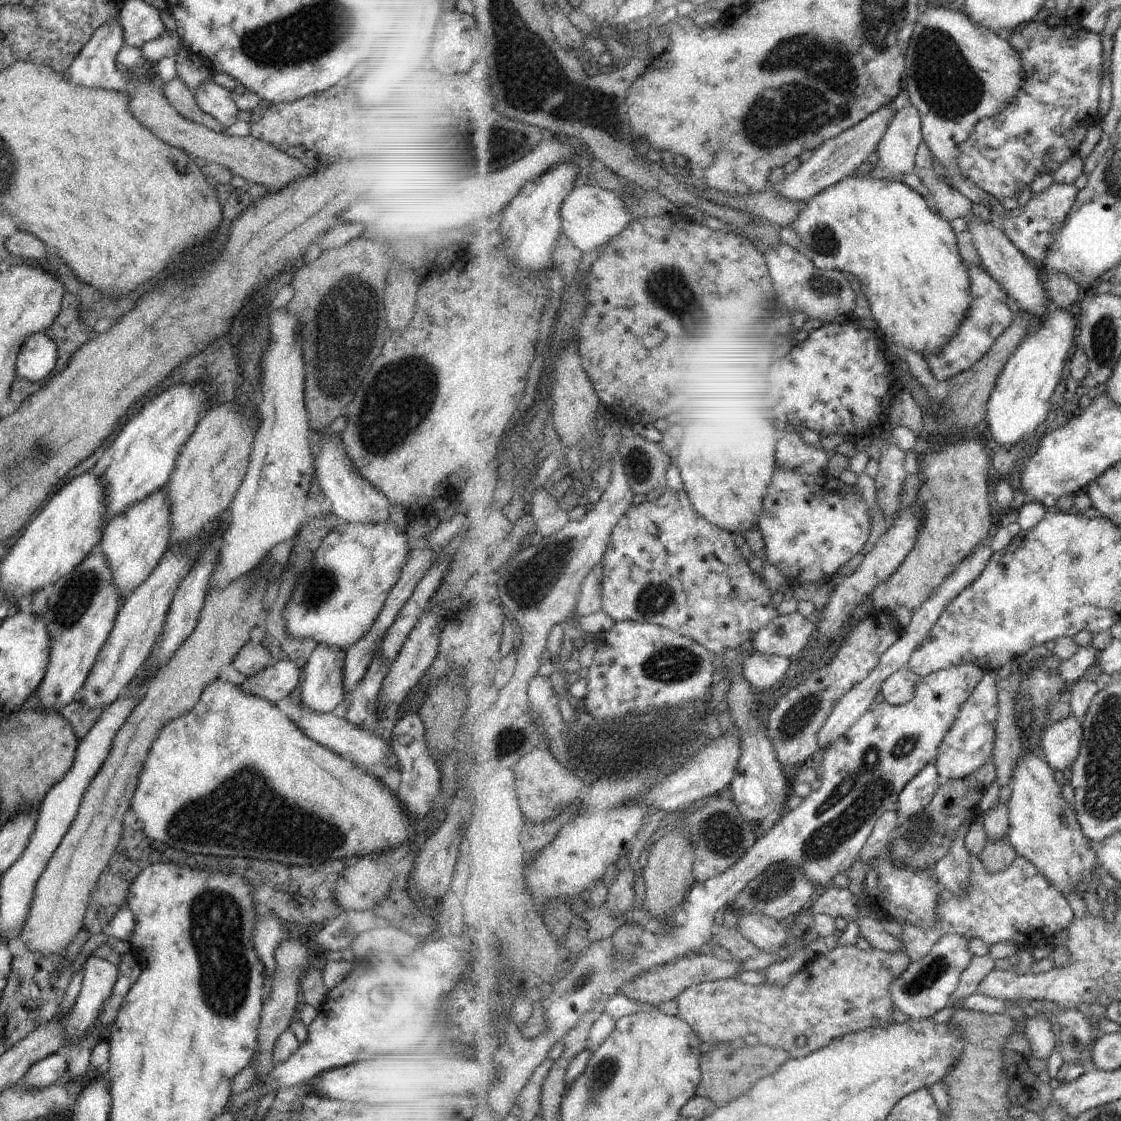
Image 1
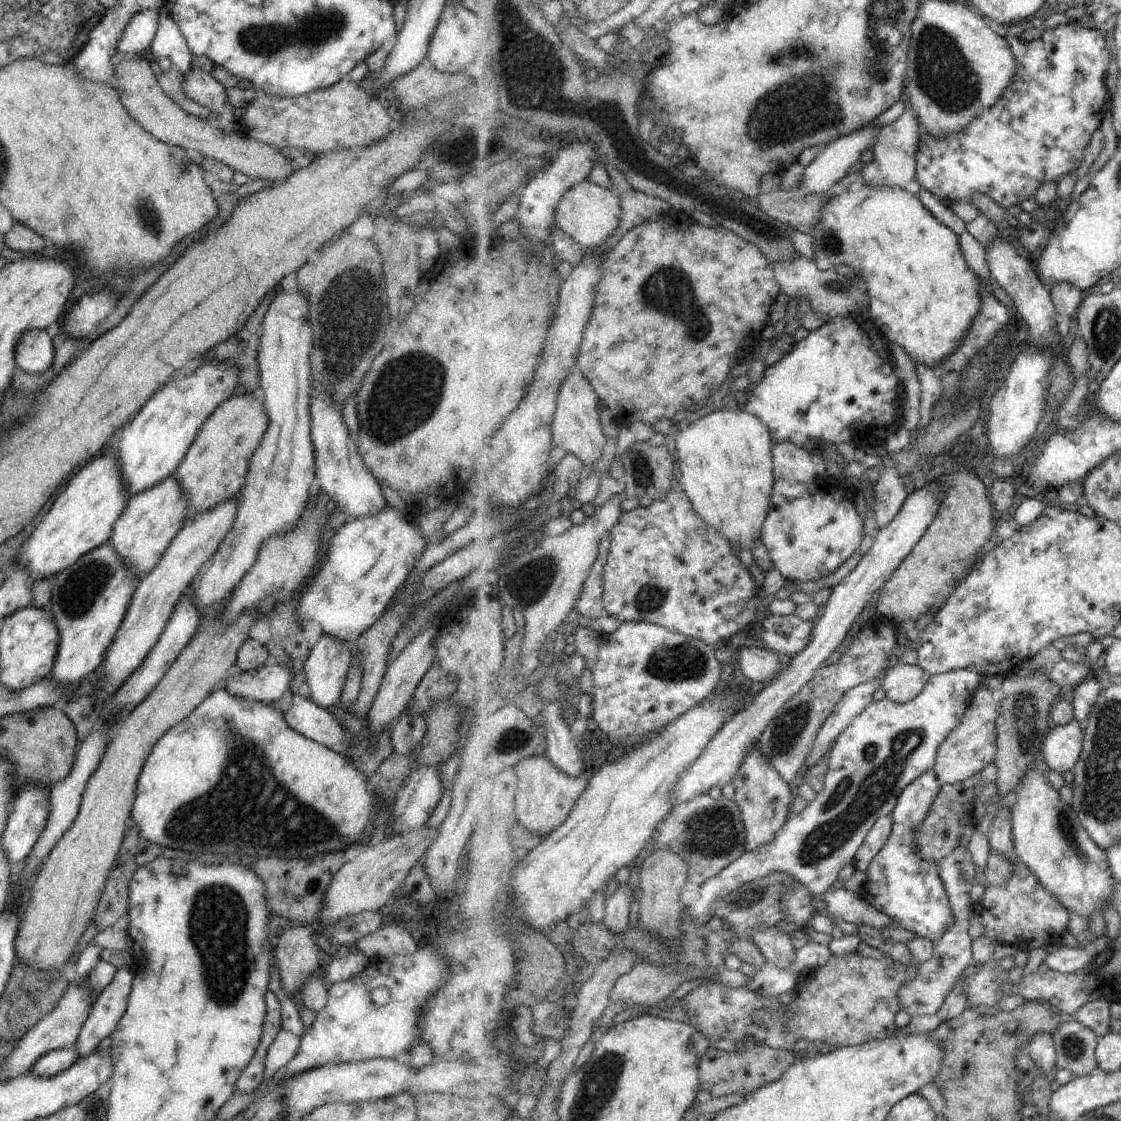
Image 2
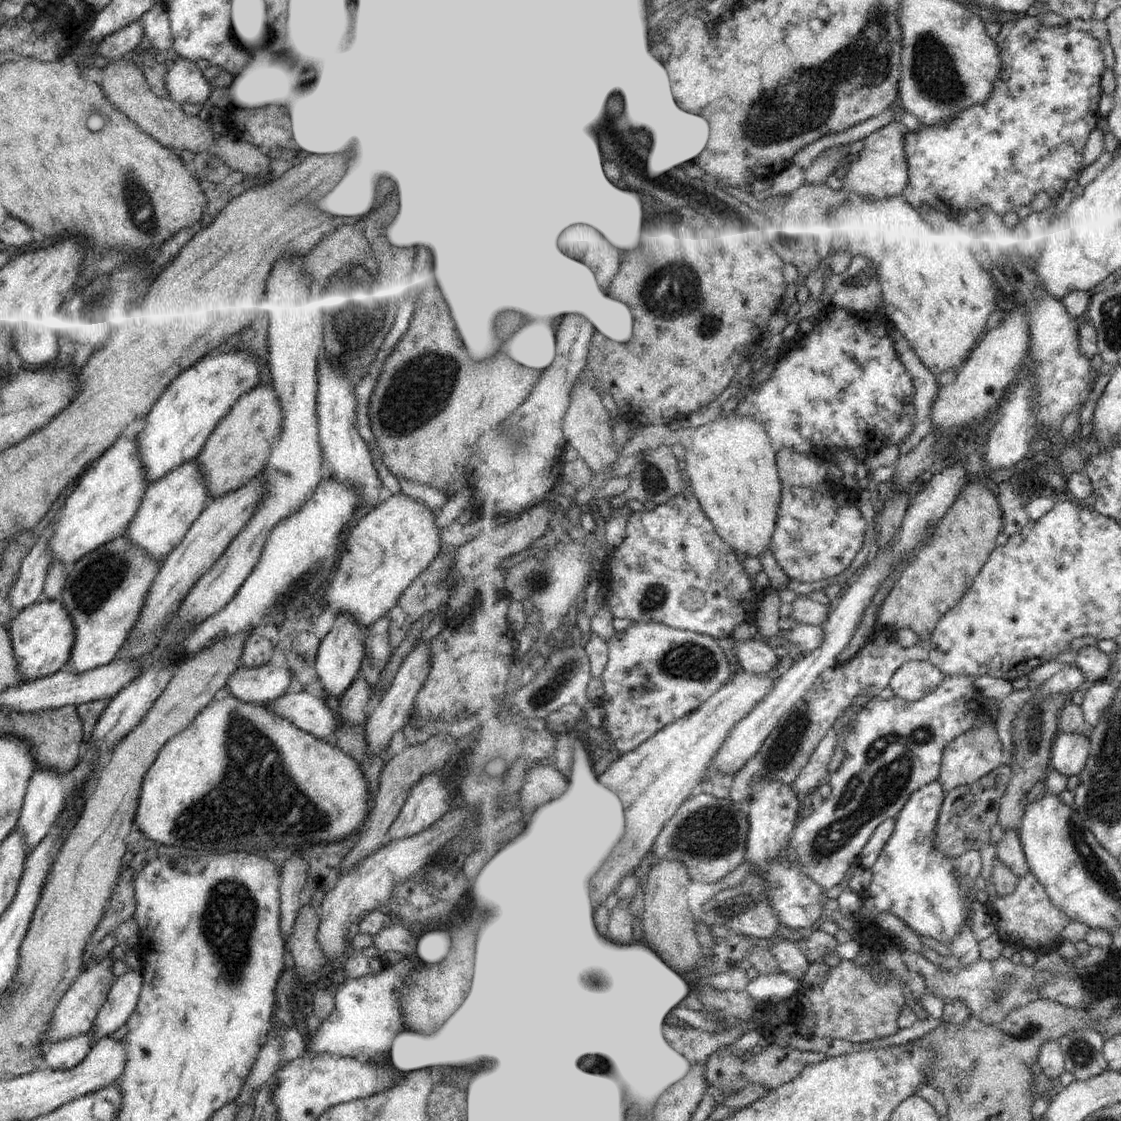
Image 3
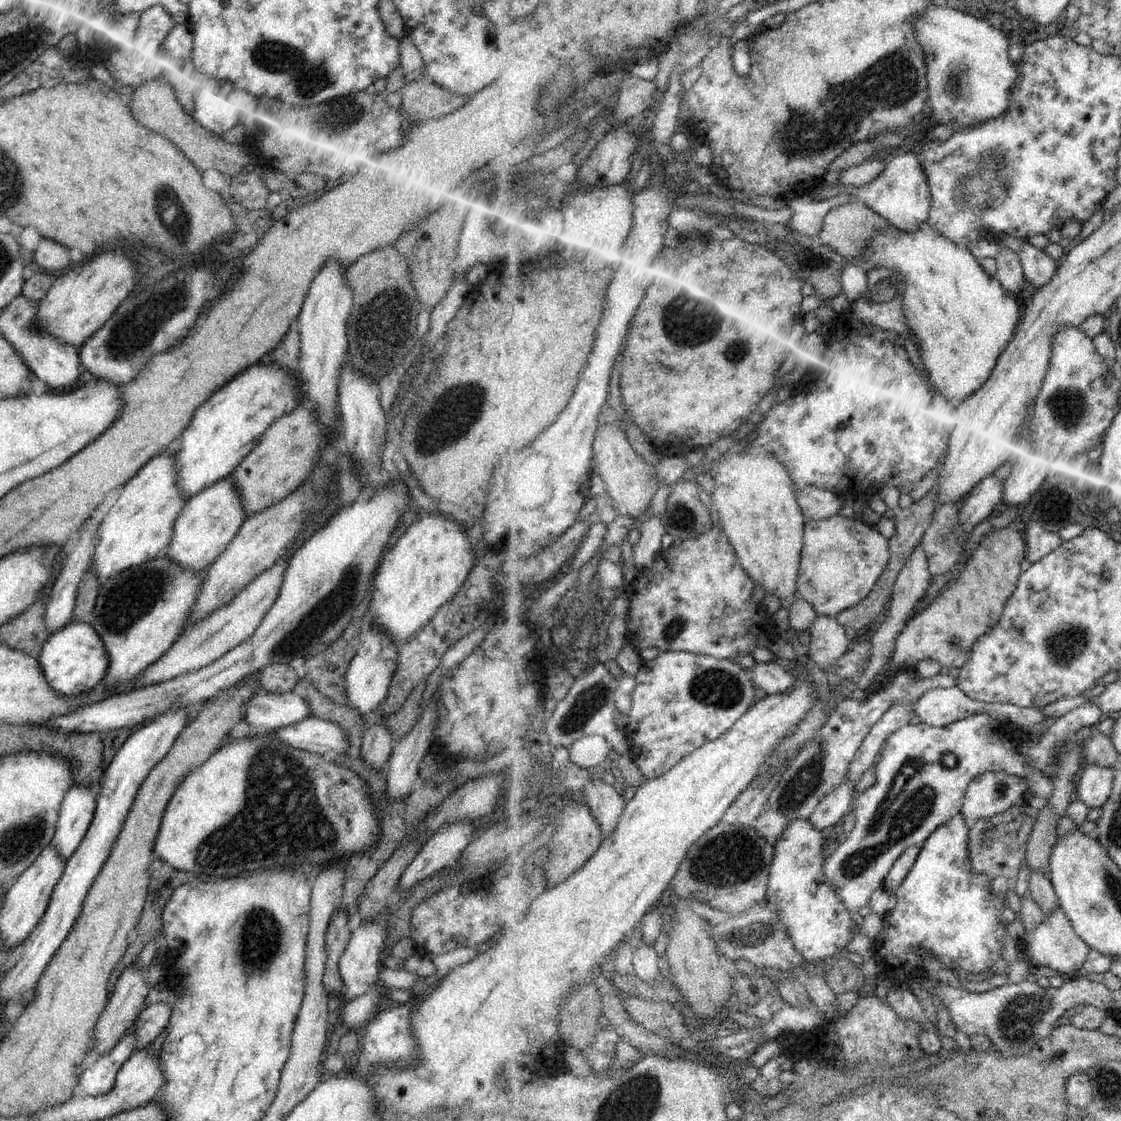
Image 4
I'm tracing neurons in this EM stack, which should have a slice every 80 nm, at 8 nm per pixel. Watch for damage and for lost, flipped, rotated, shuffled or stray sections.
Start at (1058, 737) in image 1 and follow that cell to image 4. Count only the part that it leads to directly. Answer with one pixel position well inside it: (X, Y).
(1096, 783)

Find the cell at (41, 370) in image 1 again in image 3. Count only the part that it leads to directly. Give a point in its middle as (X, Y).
(37, 342)

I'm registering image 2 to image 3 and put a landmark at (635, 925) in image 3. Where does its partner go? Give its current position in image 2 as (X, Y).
(628, 926)

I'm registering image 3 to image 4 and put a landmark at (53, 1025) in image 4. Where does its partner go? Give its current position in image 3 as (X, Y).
(27, 996)

